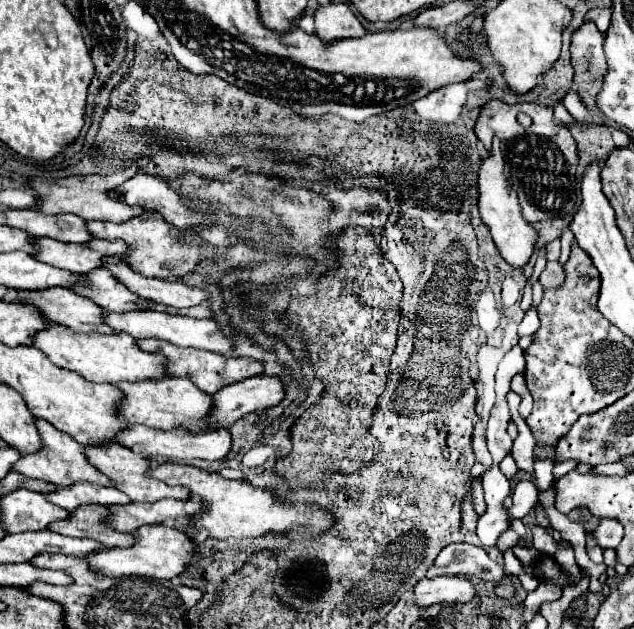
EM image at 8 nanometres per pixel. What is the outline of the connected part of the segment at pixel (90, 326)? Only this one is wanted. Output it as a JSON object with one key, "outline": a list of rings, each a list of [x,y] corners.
{"outline":[[[47,288],[35,292],[35,302],[25,300],[27,304],[37,304],[43,310],[43,316],[49,320],[69,326],[75,332],[99,332],[115,334],[115,330],[103,320],[103,308],[97,306],[87,296],[71,292],[67,288]]]}

